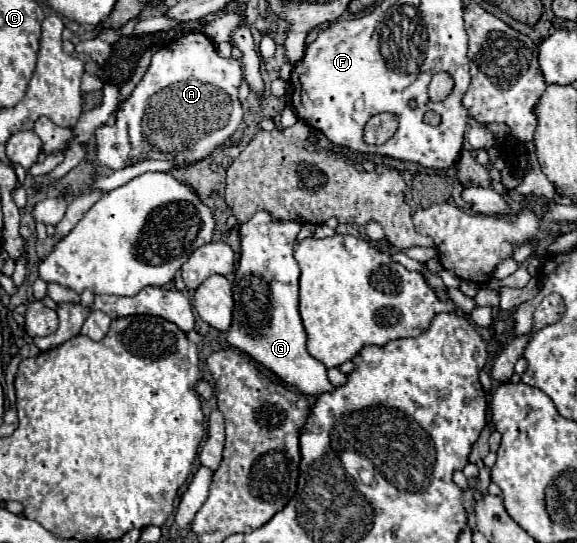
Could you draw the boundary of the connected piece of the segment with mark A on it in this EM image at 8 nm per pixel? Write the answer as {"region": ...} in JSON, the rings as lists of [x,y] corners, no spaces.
{"region":[[[188,33],[174,43],[162,47],[154,53],[152,63],[144,79],[136,85],[132,95],[116,111],[116,121],[112,127],[104,125],[96,131],[96,159],[102,167],[124,169],[144,159],[176,159],[198,161],[208,157],[216,147],[220,147],[240,125],[242,107],[238,101],[238,87],[242,83],[242,71],[236,59],[226,59],[216,53],[214,43],[202,33]]]}

